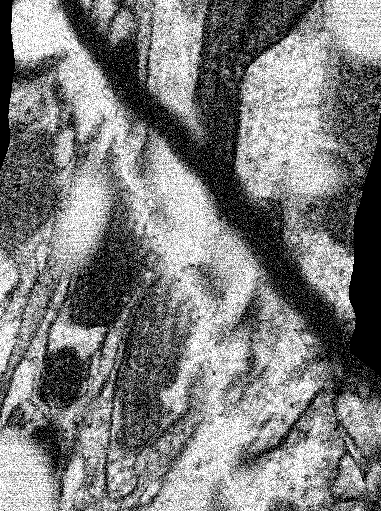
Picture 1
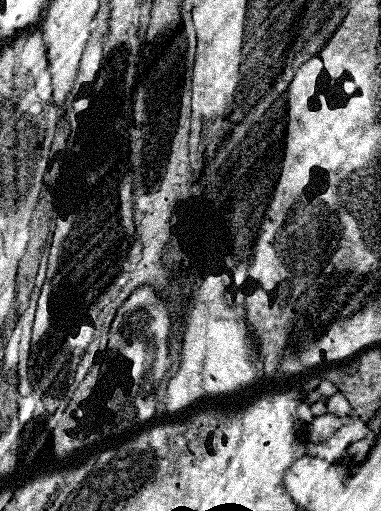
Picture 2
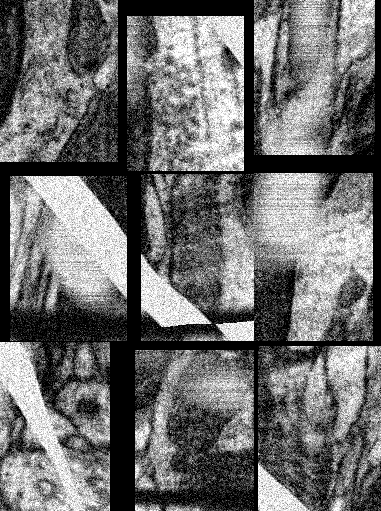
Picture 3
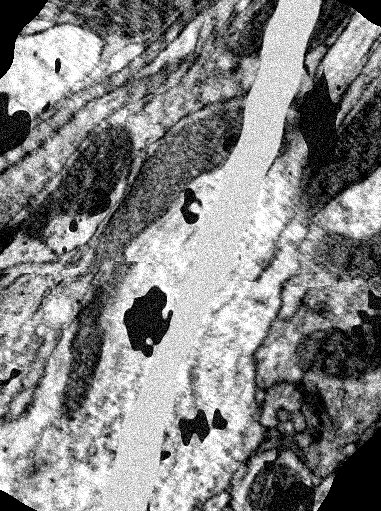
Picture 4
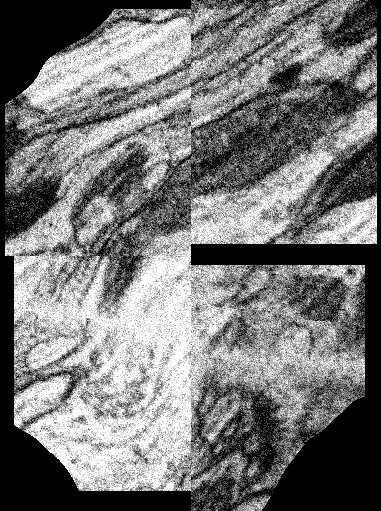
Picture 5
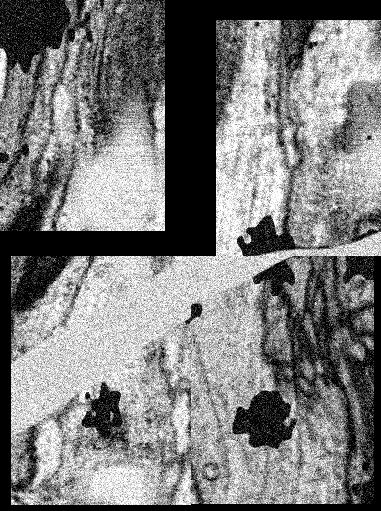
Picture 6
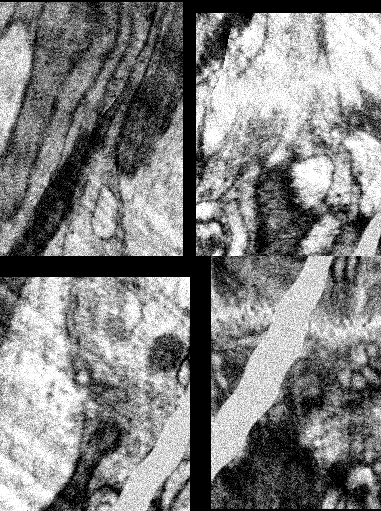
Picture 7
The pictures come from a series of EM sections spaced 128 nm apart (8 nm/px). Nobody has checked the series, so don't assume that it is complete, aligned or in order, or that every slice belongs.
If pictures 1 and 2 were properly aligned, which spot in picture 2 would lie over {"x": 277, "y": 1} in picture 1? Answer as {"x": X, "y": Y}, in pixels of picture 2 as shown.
{"x": 313, "y": 21}

